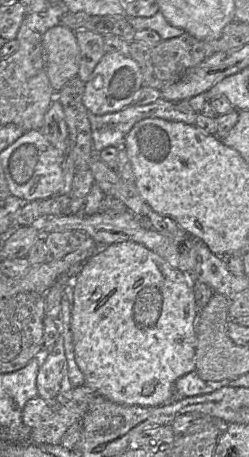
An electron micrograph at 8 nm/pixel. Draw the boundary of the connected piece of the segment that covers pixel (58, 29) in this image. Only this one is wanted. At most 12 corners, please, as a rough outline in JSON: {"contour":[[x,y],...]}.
{"contour":[[75,32],[43,34],[50,84],[59,92],[79,71]]}

